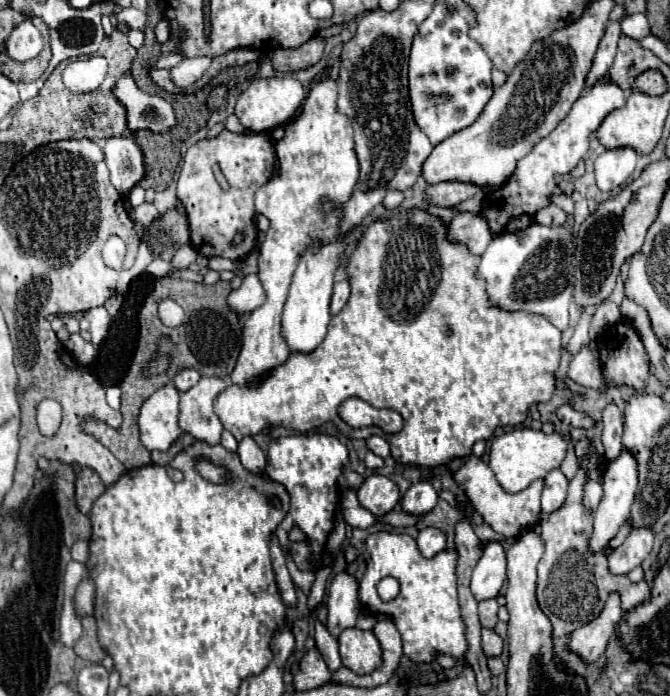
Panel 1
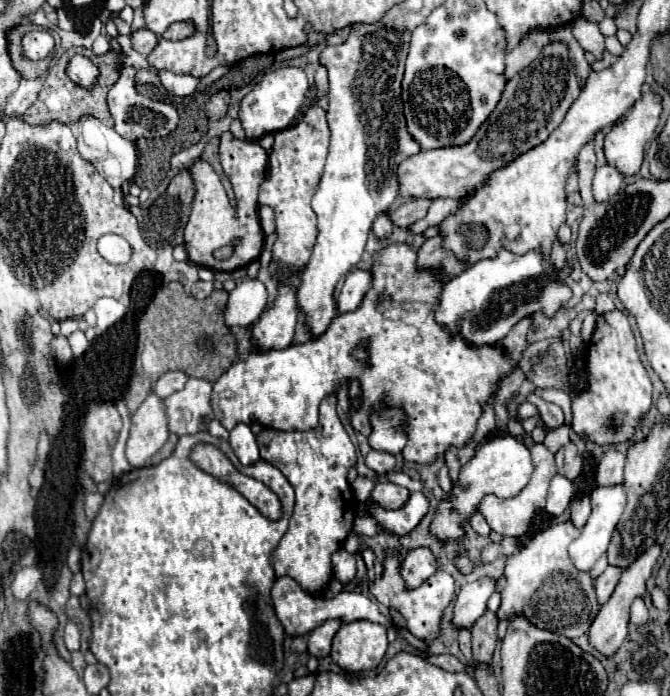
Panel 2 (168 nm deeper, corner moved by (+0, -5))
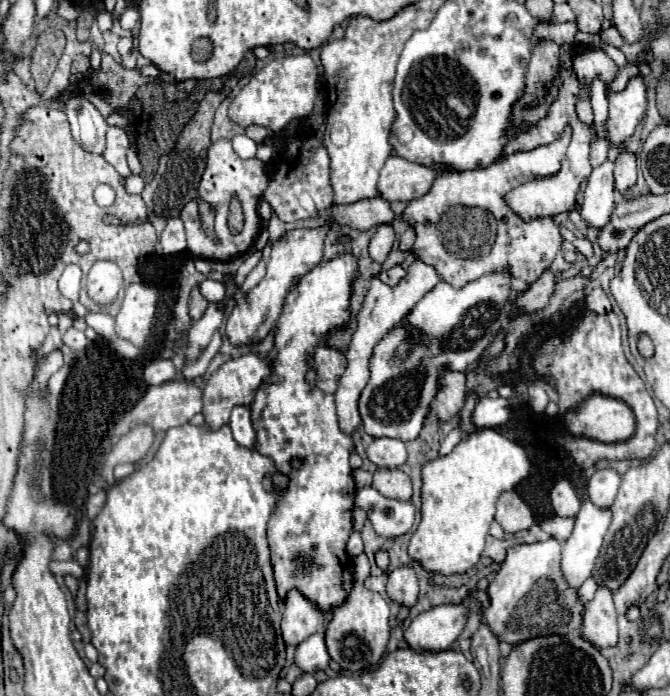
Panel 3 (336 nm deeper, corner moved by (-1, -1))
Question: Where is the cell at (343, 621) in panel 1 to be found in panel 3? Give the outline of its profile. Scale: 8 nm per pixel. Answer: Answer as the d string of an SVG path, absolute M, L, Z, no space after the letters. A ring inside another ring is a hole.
M312 634L308 640L304 640L302 644L298 644L296 648L296 664L300 666L300 670L314 674L316 670L324 670L330 662L326 644L324 644L324 634Z

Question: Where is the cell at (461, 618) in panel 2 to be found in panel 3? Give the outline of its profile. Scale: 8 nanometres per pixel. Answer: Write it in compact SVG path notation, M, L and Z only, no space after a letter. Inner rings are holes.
M462 602L436 606L416 616L410 628L406 630L404 638L410 644L410 648L414 648L416 652L448 650L450 644L466 628L468 616L470 610Z

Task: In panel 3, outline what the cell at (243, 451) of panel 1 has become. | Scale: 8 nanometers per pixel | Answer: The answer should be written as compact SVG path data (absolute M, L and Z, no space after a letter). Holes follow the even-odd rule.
M236 406L230 416L230 428L234 434L234 440L242 448L256 448L256 432L250 420L250 410L244 406Z

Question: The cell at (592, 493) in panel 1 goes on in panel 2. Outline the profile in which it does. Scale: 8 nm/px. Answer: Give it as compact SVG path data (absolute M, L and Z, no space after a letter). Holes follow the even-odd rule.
M581 496L581 498L575 498L571 502L571 516L569 516L569 520L577 528L583 528L583 524L587 522L589 514L591 514L591 498L589 496Z

